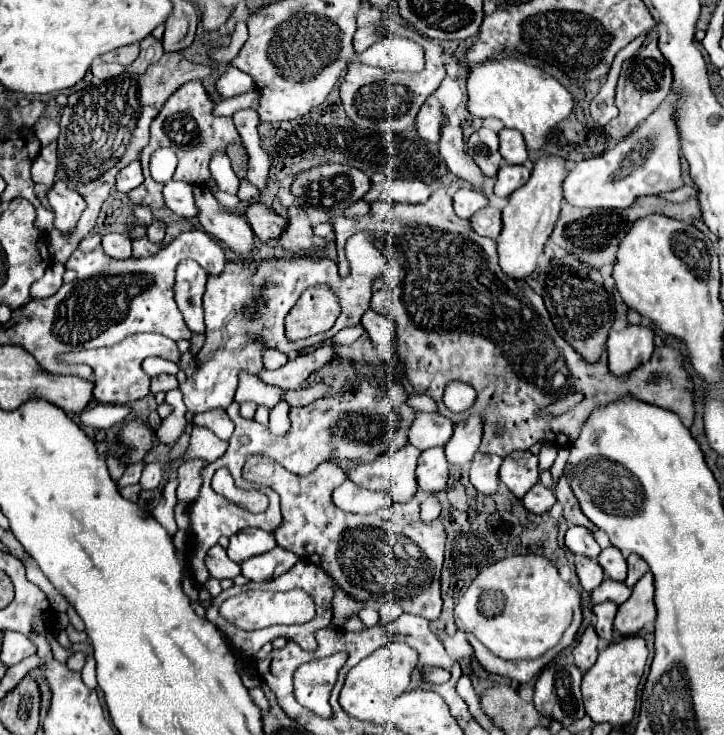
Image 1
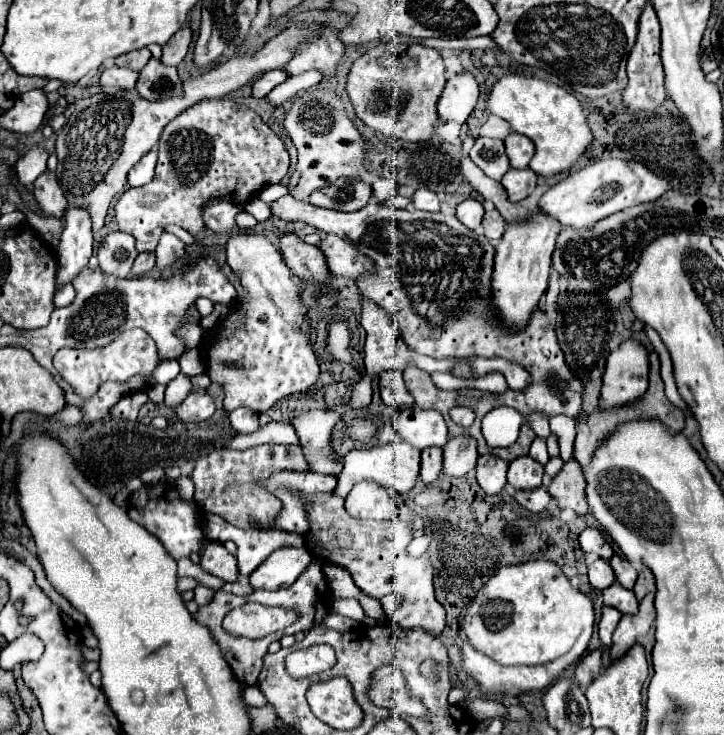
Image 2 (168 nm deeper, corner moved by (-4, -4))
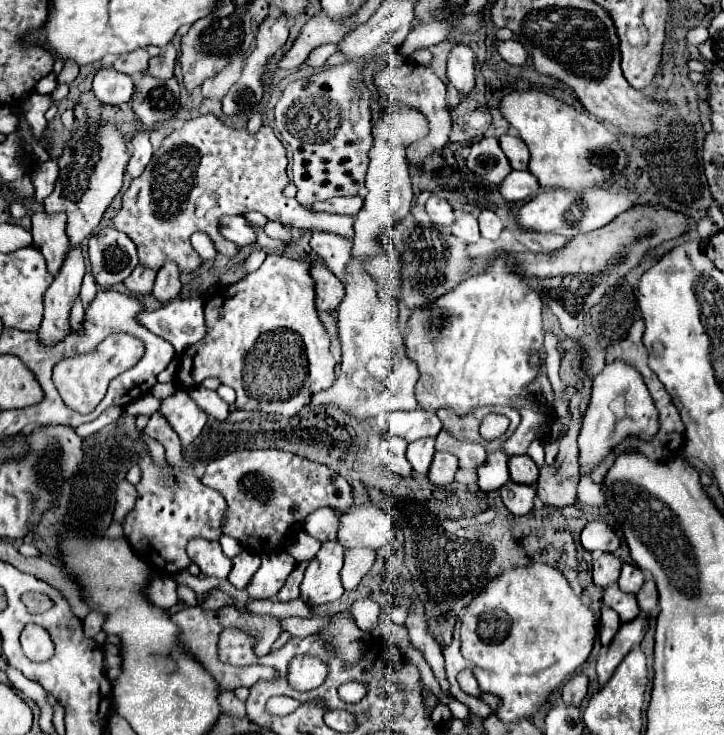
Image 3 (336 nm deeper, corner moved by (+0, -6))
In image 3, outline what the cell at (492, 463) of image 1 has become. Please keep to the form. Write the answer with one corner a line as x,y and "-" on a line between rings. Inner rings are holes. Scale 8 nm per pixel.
493,452
487,454
487,460
477,468
479,474
479,488
483,492
495,492
503,484
509,482
509,470
507,470
507,454

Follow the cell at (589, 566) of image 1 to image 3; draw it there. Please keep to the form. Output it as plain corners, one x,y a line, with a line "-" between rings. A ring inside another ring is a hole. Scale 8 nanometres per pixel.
603,554
599,560
593,562
593,582
601,588
617,582
621,570
621,560
617,560
613,554

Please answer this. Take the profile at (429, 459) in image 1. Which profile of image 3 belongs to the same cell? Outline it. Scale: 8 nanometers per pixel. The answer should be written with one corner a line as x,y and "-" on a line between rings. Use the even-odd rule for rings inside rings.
433,438
413,442
407,448
407,456
409,456
409,462
411,462
413,470
417,474
423,474
423,476
429,472
429,466
433,462
433,454
435,454
435,440

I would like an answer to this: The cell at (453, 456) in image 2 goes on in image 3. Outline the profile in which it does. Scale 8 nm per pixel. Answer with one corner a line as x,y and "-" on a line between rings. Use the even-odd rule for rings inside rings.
437,452
433,458
433,466
429,468
427,478
437,486
445,486
455,480
457,470
459,470
457,456
453,456
451,452

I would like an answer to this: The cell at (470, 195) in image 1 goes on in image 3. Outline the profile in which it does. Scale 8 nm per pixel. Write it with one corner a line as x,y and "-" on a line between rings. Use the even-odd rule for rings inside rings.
463,214
459,218
455,218
455,222
451,224
451,232
465,240
467,244
473,244
479,240
479,224
477,224
477,218
473,214

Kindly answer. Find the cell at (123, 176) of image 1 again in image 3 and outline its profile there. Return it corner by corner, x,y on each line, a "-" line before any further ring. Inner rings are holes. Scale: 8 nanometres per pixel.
137,132
131,140
131,160
129,160
129,166
127,166
127,174
131,178
139,178
145,170
145,166
149,164
151,156
153,156
153,148
151,148
151,142
149,142
149,134
147,132

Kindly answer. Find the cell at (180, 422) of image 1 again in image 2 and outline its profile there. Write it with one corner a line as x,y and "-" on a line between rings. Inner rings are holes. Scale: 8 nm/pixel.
179,374
177,378
173,378
167,384
167,392
165,392
165,406
173,408
177,406
181,400
185,400
185,396
191,390
191,380
185,374

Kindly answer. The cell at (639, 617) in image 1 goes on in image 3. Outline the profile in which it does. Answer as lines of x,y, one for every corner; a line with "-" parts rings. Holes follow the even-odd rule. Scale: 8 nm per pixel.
637,616
633,622
621,624
621,628
617,630
613,642
609,644
605,656
599,656
599,660
597,660
599,684
605,684
611,678
611,674
615,672
615,668
619,666
619,662
627,656
627,652
643,640
647,624
649,622
643,616

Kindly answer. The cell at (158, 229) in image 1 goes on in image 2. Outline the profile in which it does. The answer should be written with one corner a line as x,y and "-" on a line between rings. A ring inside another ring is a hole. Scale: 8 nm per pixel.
163,234
159,244
157,244
157,270
167,270
171,268
179,258
187,256
187,250
185,250
185,244
173,236
173,234

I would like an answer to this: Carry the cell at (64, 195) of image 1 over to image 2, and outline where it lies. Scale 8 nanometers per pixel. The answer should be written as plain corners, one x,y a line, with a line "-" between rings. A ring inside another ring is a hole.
69,206
65,212
65,226
61,234
61,244
57,250
57,276
55,290
69,284
89,262
93,252
91,220
83,208

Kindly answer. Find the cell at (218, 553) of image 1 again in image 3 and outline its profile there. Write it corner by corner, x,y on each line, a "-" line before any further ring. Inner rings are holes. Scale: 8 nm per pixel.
209,540
189,542
189,558
201,568
205,576
227,580
231,572
231,560
223,554
219,542
209,542

